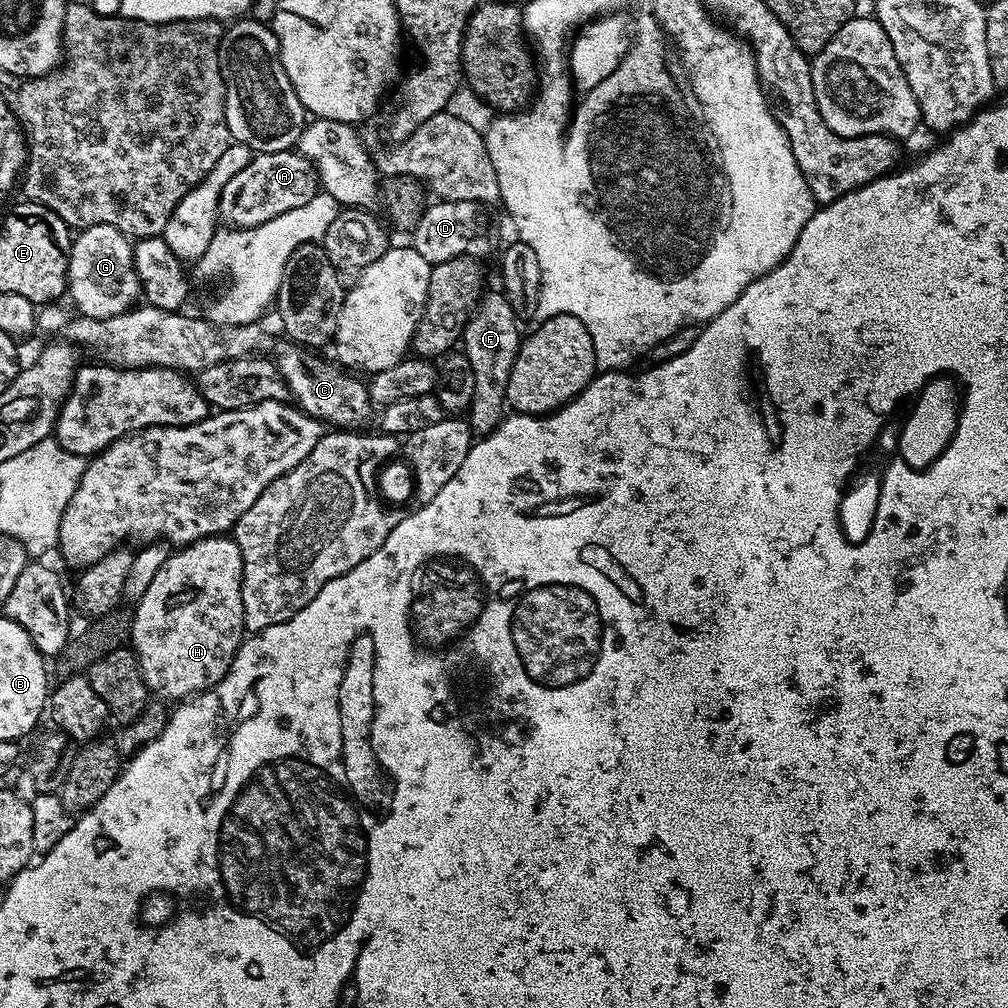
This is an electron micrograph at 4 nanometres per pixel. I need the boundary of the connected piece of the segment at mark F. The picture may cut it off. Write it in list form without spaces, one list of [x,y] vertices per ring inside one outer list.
[[[485,291],[478,303],[471,309],[468,324],[464,327],[462,352],[468,356],[474,370],[474,394],[472,404],[466,411],[466,417],[476,434],[493,432],[506,415],[507,380],[511,367],[519,352],[522,333],[518,325],[516,311],[504,297],[503,291]]]

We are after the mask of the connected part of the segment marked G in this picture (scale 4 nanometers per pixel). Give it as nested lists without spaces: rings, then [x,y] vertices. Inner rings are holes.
[[[90,226],[73,239],[68,255],[68,291],[75,311],[94,319],[113,318],[141,299],[140,276],[132,257],[134,244],[114,226]]]

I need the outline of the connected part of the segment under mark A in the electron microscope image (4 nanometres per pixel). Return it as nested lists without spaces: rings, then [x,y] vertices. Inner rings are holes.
[[[299,151],[262,152],[253,155],[245,169],[238,171],[222,190],[219,219],[233,228],[253,228],[278,214],[304,206],[320,191],[313,164]]]

